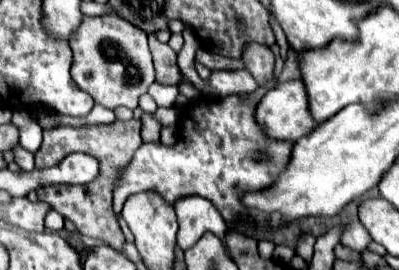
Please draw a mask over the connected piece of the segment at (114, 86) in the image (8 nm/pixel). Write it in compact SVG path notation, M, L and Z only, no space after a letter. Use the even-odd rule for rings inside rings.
M85 16L69 42L73 50L71 76L75 84L109 110L117 106L135 108L139 96L153 84L153 60L147 34L119 16Z

